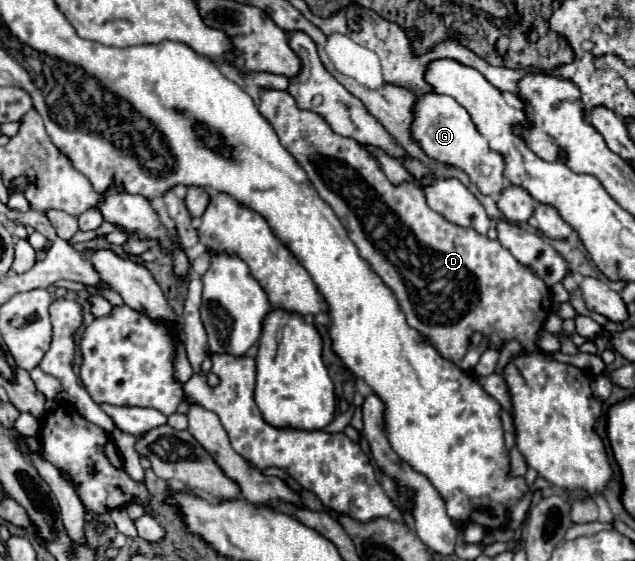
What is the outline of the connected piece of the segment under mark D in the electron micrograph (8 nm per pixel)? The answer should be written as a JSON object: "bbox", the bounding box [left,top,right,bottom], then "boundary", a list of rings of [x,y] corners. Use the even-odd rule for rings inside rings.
{"bbox":[260,90,552,364],"boundary":[[[262,90],[260,114],[276,130],[280,144],[306,170],[316,192],[334,210],[372,272],[394,292],[408,326],[418,330],[440,356],[458,364],[468,350],[472,332],[488,336],[490,348],[512,338],[520,340],[526,352],[536,348],[540,318],[552,306],[550,288],[536,280],[498,240],[448,222],[426,204],[424,192],[416,184],[392,184],[364,144],[336,136],[320,114],[298,108],[296,98],[288,92]]]}

